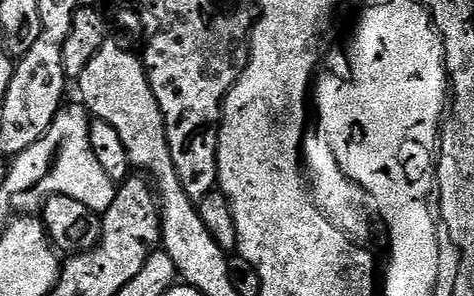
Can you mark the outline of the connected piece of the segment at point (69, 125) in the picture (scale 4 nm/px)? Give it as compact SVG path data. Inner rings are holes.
M62 106L58 111L56 121L35 141L31 149L33 164L29 167L29 175L33 180L29 187L38 197L46 195L62 195L63 197L75 197L87 209L104 213L111 209L111 201L115 201L115 193L118 184L107 177L103 165L99 165L99 157L95 157L95 149L91 149L91 137L89 136L90 116L84 106Z

